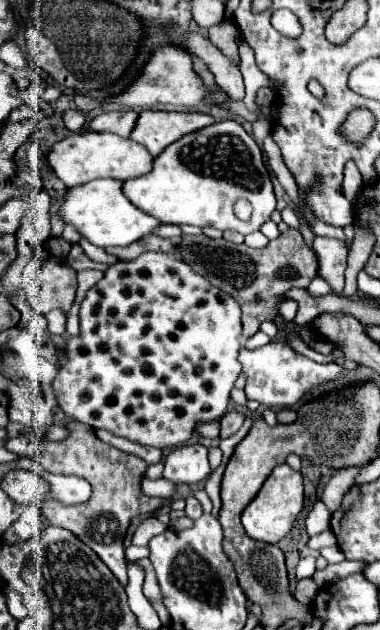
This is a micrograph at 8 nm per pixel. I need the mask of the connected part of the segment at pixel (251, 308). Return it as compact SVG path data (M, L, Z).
M288 229L280 237L272 239L264 249L250 249L248 245L234 245L206 235L186 235L186 243L184 239L182 243L176 243L176 255L240 303L244 337L252 337L264 321L276 323L280 319L278 305L284 293L294 287L306 287L318 271L318 257L306 245L298 229Z

